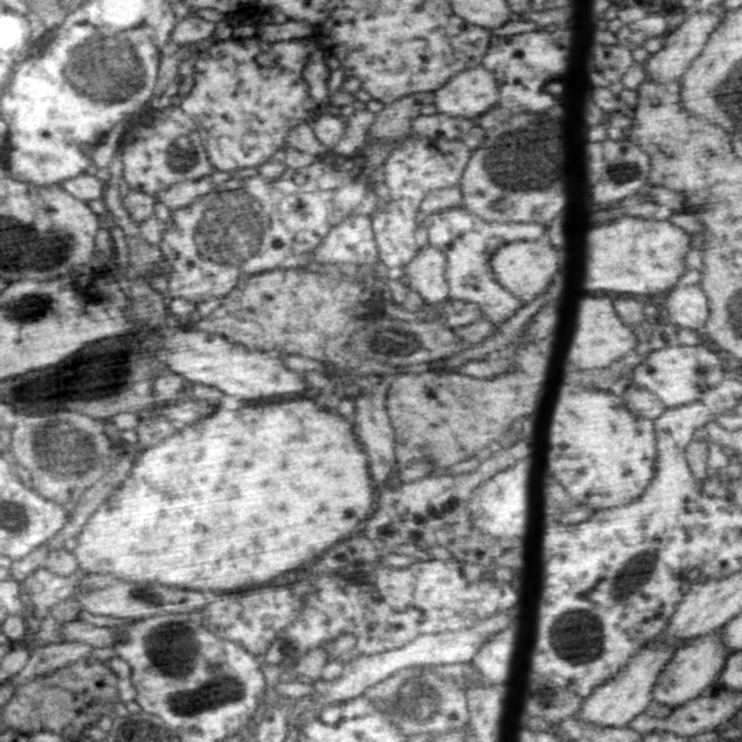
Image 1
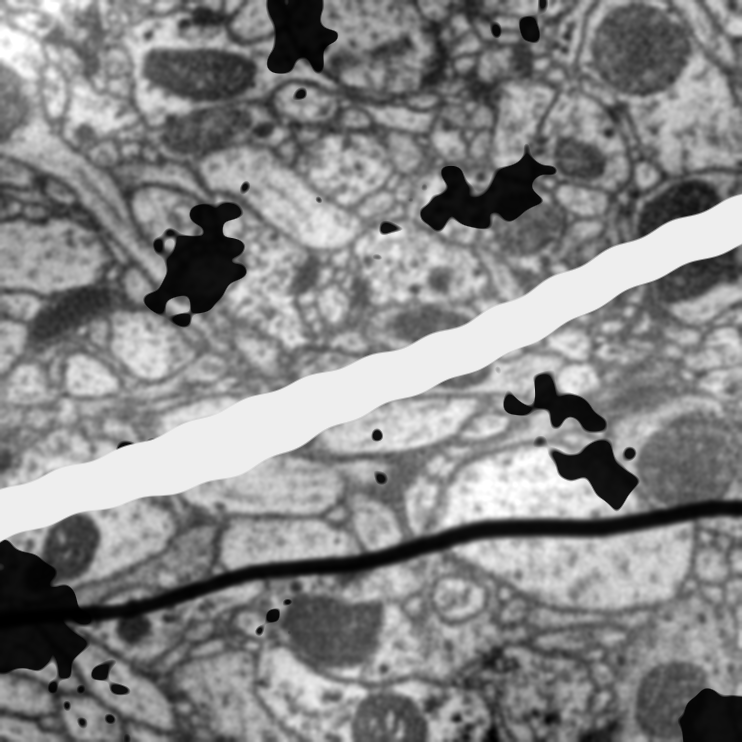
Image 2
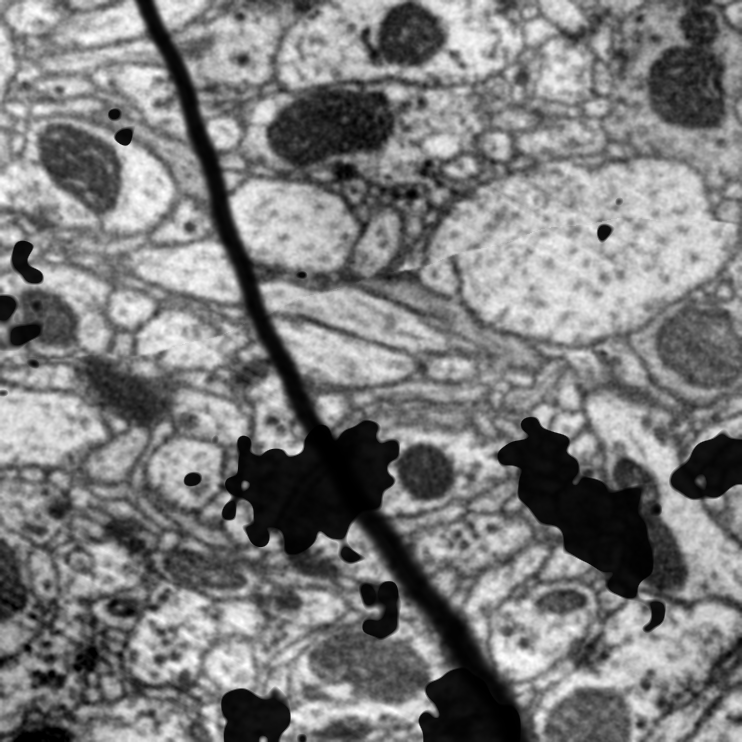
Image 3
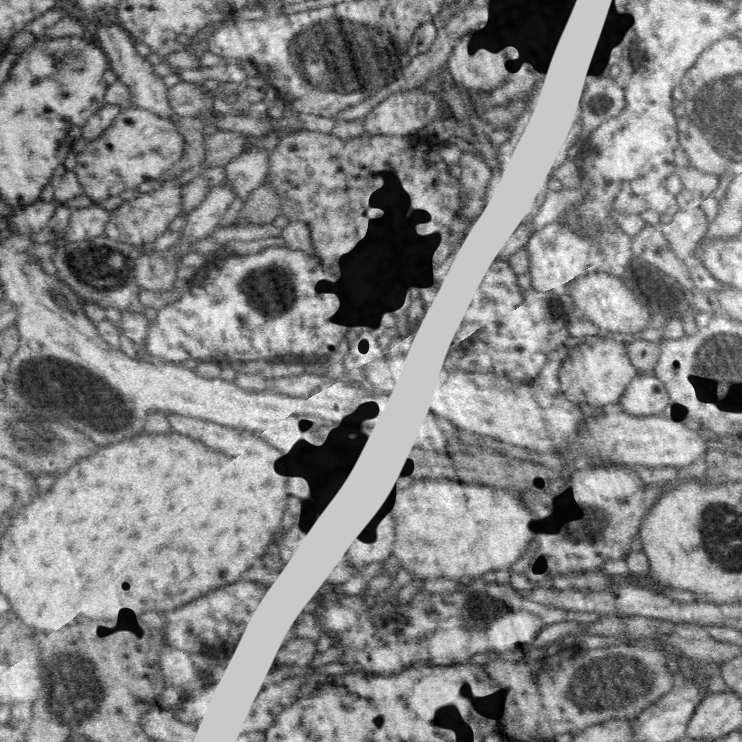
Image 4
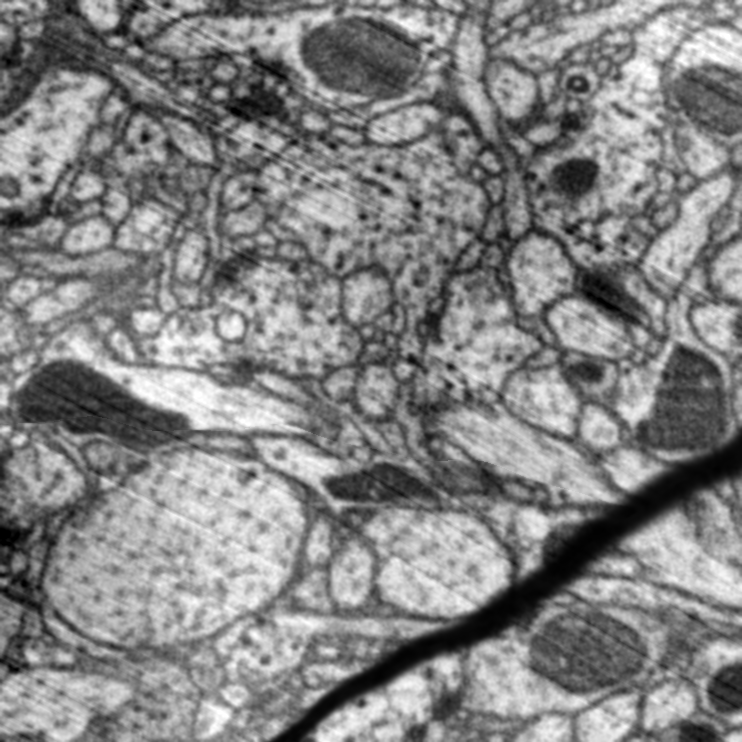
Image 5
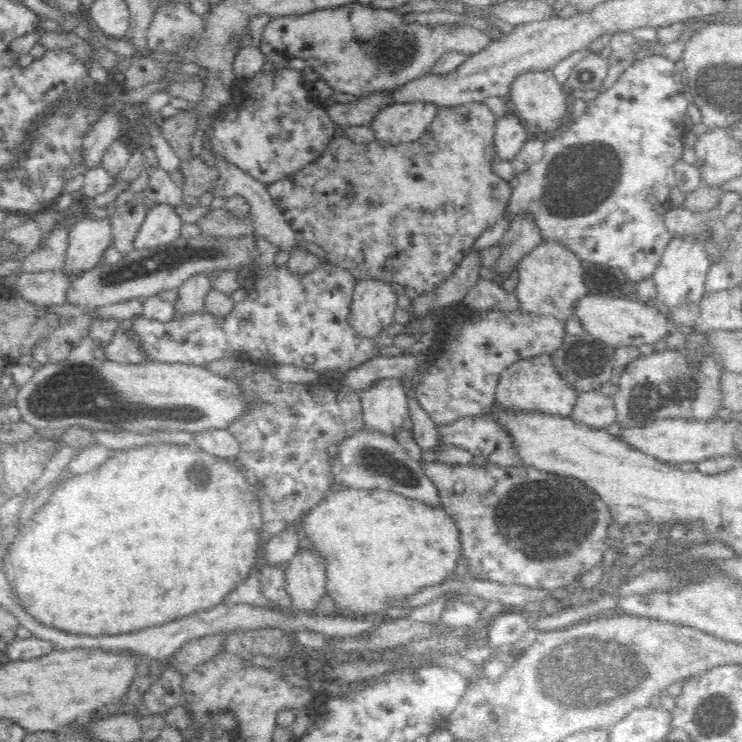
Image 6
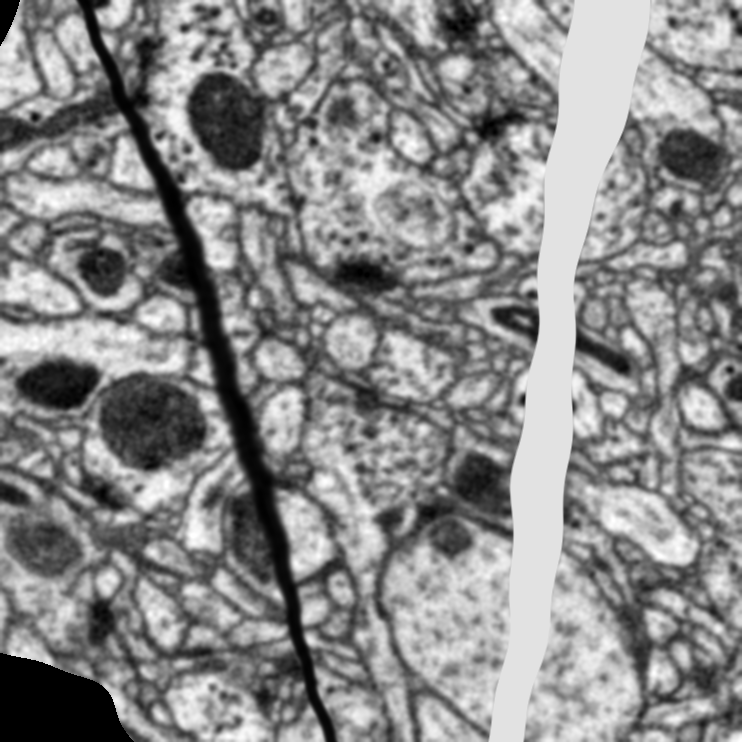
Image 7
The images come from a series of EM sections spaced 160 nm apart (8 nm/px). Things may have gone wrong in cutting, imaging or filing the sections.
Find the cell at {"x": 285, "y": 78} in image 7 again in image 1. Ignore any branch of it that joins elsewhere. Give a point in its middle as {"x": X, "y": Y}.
{"x": 475, "y": 1}

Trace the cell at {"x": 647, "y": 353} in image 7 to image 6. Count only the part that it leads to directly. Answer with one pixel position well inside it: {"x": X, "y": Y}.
{"x": 162, "y": 226}

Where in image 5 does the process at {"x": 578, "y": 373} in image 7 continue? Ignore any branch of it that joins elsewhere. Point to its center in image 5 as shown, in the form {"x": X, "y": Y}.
{"x": 192, "y": 255}

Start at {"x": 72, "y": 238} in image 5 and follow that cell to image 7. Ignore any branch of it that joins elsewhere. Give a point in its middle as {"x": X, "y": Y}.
{"x": 700, "y": 411}

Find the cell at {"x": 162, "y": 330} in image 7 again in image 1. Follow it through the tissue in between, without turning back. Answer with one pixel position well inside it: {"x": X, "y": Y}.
{"x": 677, "y": 374}

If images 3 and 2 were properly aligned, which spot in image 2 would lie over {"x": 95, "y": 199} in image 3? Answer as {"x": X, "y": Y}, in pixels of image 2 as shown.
{"x": 76, "y": 532}

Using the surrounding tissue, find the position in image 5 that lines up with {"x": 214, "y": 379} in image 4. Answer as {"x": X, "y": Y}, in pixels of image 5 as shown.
{"x": 227, "y": 384}

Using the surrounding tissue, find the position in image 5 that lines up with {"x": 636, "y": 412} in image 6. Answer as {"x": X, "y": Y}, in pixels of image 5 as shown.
{"x": 638, "y": 445}

